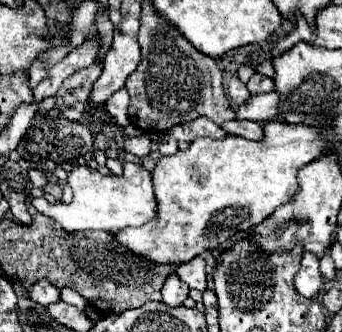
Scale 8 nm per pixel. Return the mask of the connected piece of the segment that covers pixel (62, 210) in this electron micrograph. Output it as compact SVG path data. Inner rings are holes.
M127 162L123 166L121 176L103 176L97 170L91 170L89 166L77 166L73 172L69 172L69 186L73 188L73 200L71 204L55 202L51 204L47 198L39 196L33 198L33 206L37 212L43 212L45 216L53 218L63 226L67 232L75 230L123 230L129 226L141 226L157 216L157 198L153 192L151 174L135 162Z

